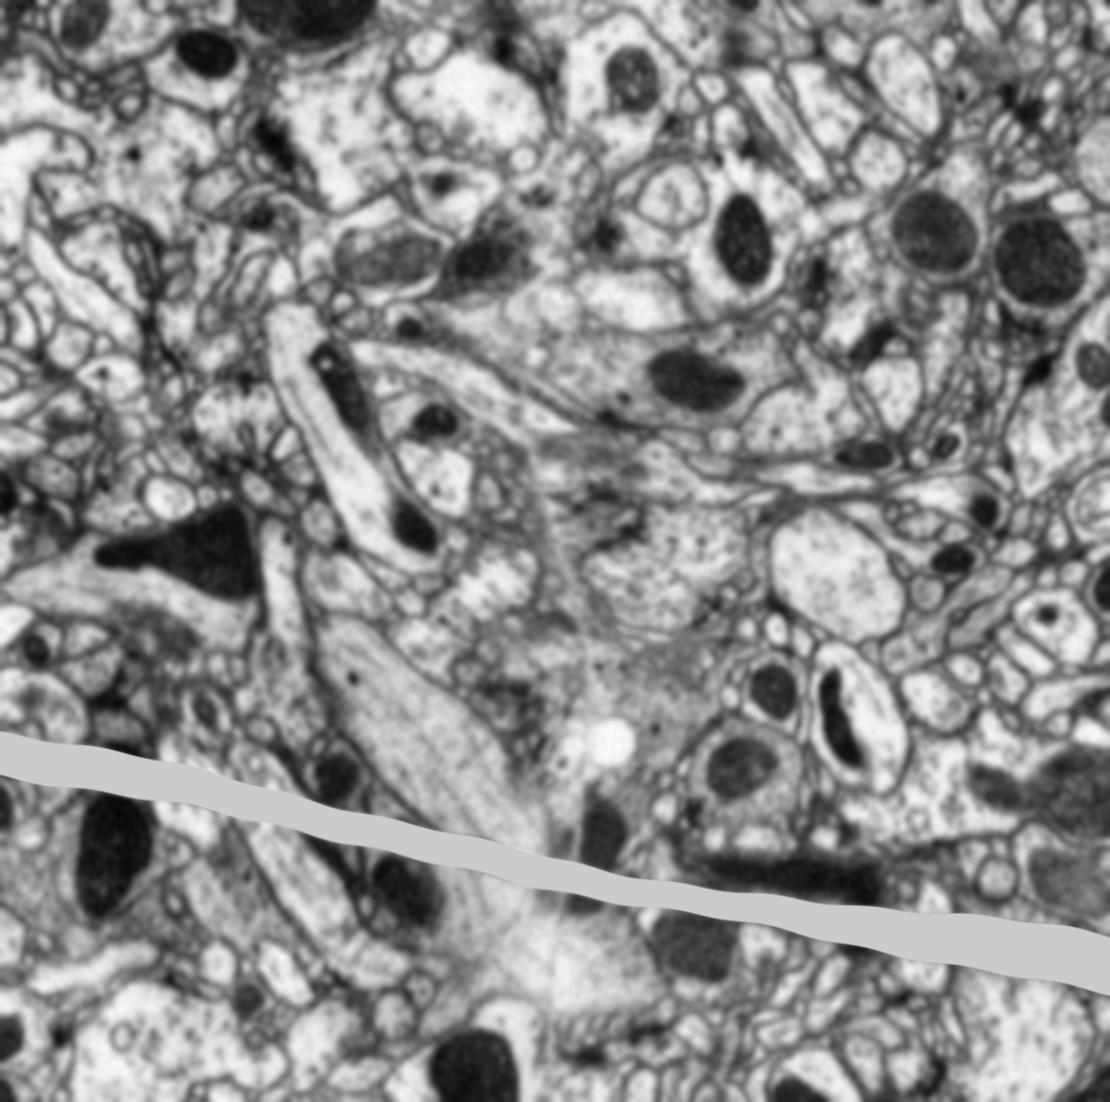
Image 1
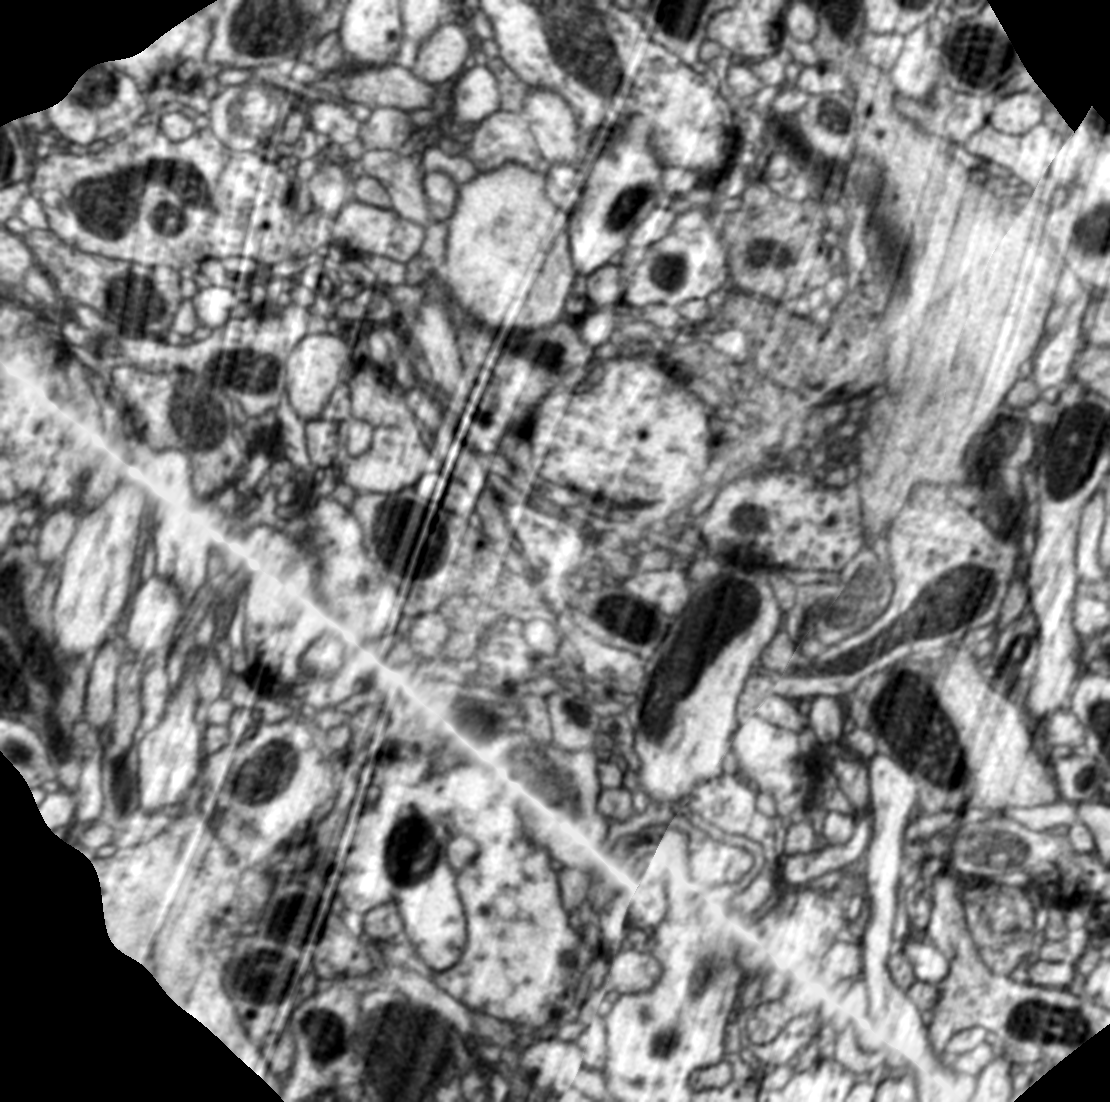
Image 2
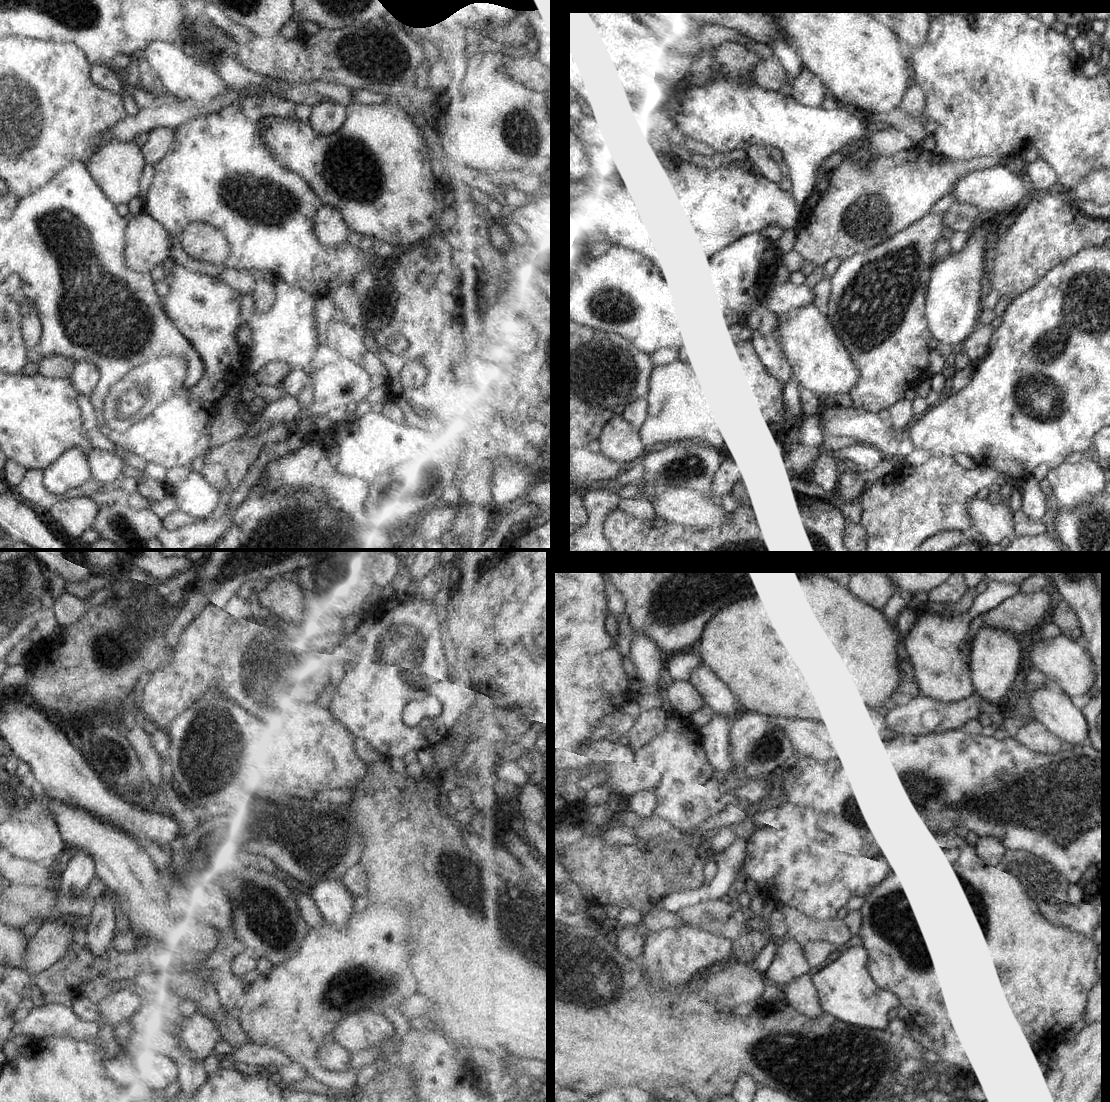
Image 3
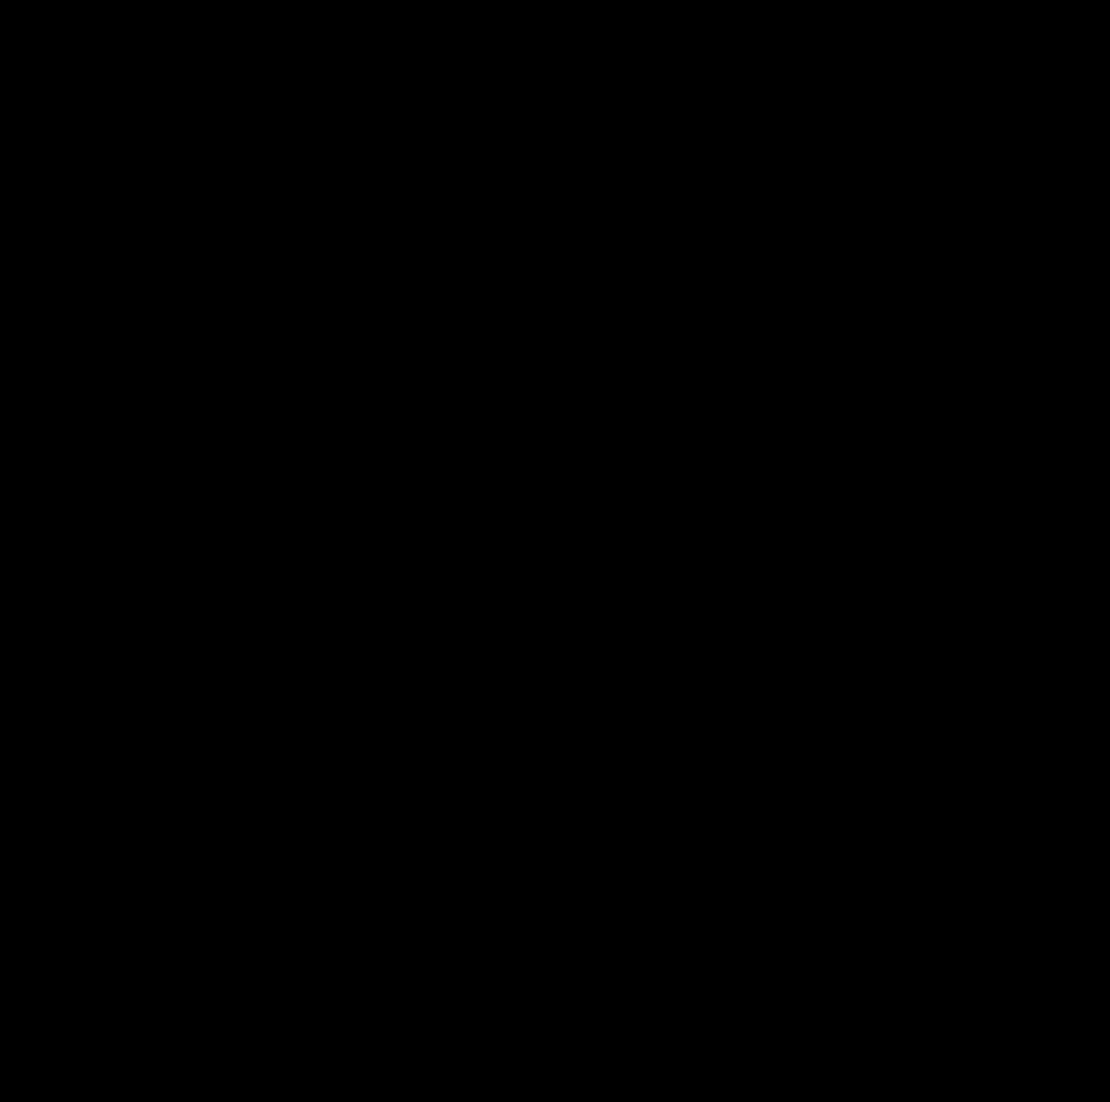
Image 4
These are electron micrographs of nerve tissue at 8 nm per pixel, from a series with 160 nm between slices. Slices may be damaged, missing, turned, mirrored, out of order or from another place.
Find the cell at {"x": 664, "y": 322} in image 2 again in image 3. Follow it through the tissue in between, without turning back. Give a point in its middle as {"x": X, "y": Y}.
{"x": 651, "y": 723}

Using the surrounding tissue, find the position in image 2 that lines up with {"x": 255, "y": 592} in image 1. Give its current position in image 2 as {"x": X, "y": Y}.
{"x": 910, "y": 651}

